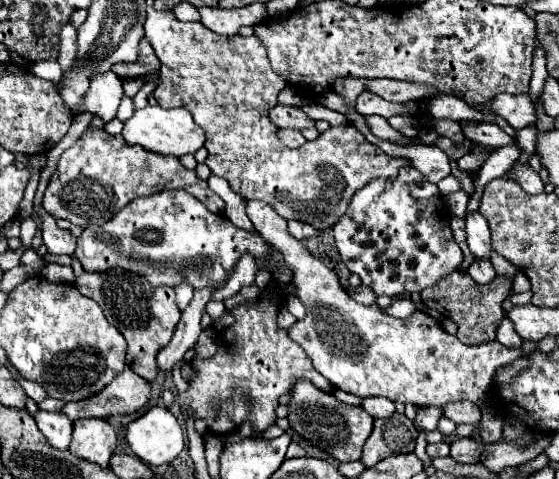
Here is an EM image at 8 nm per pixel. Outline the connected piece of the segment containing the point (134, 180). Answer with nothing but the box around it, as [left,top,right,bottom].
[42,129,226,225]

